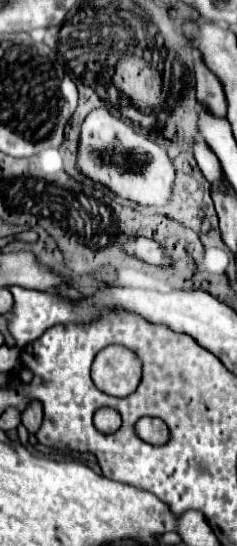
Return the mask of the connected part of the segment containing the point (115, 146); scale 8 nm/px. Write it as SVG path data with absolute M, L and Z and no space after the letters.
M103 107L93 109L83 121L77 167L89 179L99 181L117 195L143 205L165 205L175 179L175 169L167 153Z

